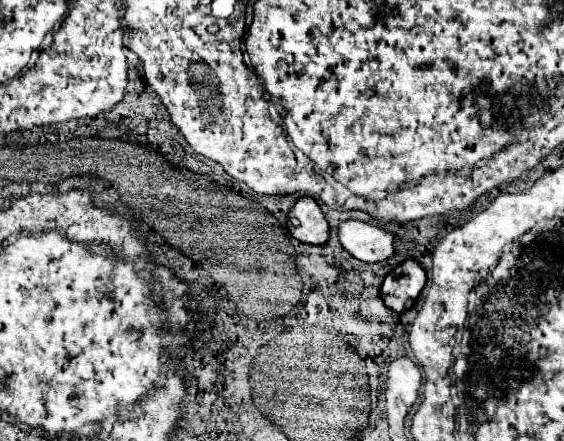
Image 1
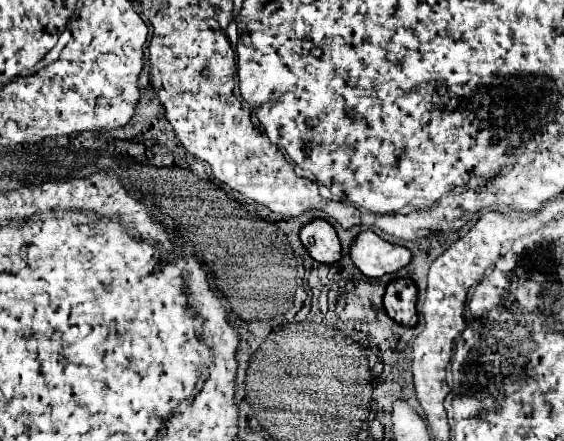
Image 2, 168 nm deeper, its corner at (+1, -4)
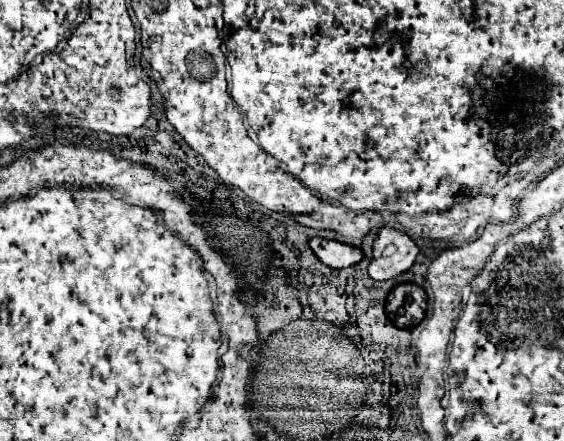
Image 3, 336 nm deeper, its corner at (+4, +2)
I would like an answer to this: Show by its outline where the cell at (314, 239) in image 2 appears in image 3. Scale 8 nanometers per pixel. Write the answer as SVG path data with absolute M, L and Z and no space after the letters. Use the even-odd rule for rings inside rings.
M311 239L309 241L313 253L329 267L333 269L345 269L353 267L363 259L363 251L359 247L351 247L339 241L329 241L329 239Z

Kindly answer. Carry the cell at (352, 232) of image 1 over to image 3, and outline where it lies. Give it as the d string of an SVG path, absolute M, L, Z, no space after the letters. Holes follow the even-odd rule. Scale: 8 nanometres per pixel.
M383 227L373 245L373 261L369 265L369 275L377 281L393 279L409 271L417 259L415 241L393 227Z

